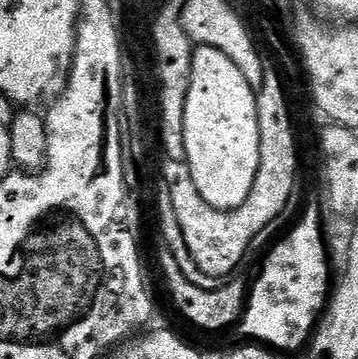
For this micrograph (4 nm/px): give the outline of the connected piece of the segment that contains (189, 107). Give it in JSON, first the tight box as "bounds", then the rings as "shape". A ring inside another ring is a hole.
{"bounds":[184,44,259,210],"shape":[[[205,44],[199,45],[193,51],[193,66],[190,70],[189,93],[186,94],[185,104],[185,122],[184,122],[184,155],[190,174],[194,178],[194,186],[198,186],[198,194],[210,206],[214,206],[218,210],[234,210],[238,206],[242,206],[242,202],[246,202],[246,198],[250,195],[252,185],[254,185],[255,174],[258,173],[259,164],[259,134],[258,134],[258,110],[256,109],[257,89],[250,86],[250,82],[246,82],[242,70],[238,70],[238,66],[234,66],[231,56],[222,54],[222,50],[214,50]]]}

